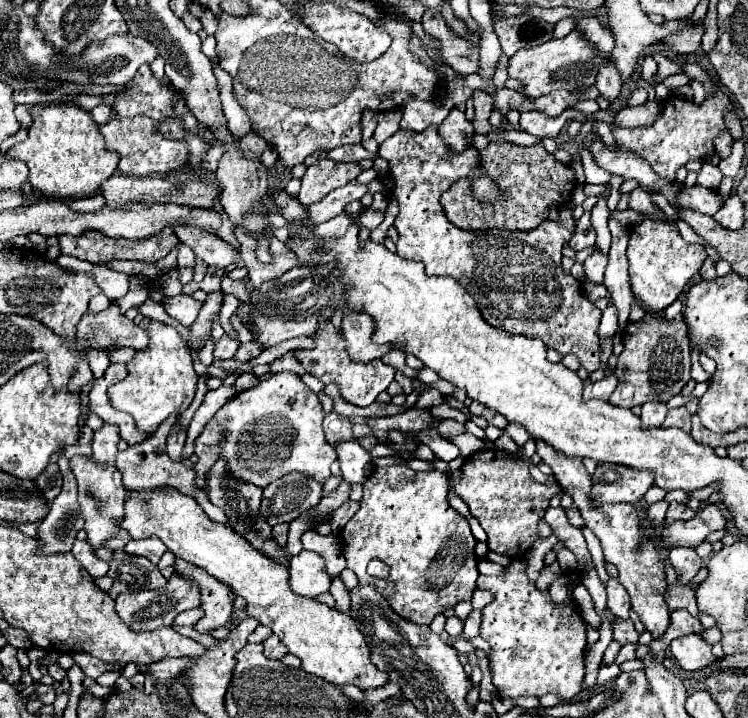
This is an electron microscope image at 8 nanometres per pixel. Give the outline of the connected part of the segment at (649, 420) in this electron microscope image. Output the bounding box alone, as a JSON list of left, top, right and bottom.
[640,402,668,426]

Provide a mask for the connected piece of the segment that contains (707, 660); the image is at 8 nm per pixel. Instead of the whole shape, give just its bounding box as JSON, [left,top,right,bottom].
[670,634,716,672]

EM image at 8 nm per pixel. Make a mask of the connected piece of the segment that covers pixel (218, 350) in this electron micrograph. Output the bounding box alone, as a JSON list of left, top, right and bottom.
[214,334,240,360]

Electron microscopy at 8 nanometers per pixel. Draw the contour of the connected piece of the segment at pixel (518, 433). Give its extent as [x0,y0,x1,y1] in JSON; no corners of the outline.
[506,423,531,447]

